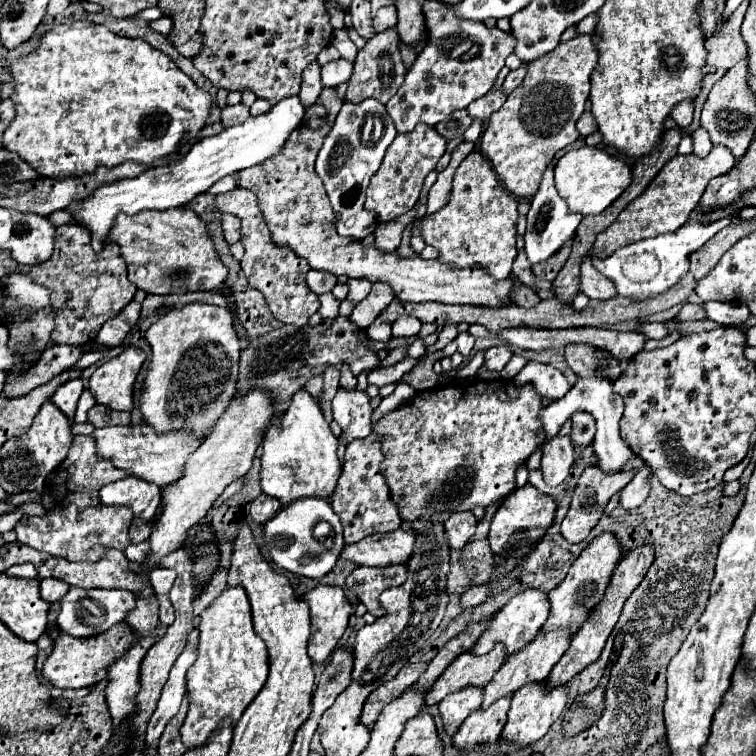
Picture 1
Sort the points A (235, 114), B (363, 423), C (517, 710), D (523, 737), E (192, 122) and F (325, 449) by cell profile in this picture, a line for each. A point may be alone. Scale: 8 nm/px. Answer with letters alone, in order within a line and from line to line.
A
B
C D
E
F

